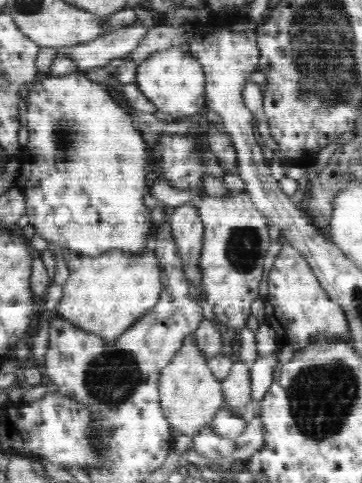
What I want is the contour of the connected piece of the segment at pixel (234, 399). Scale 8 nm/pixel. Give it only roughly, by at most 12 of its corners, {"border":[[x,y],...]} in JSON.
{"border":[[234,362],[222,379],[224,404],[249,423],[257,417],[249,364]]}

